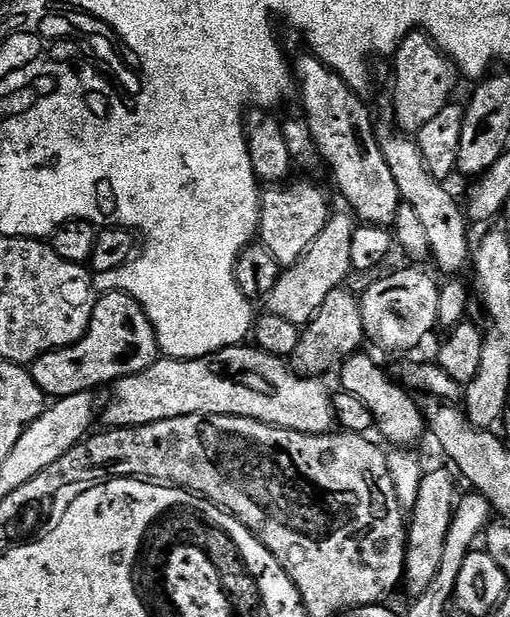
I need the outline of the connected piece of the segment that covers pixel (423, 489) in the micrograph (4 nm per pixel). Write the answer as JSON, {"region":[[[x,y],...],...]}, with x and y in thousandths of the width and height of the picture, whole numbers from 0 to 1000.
{"region":[[[857,760],[851,767],[835,765],[827,771],[822,809],[814,809],[798,838],[790,955],[796,955],[804,961],[802,968],[810,971],[829,964],[829,958],[845,947],[845,938],[853,937],[861,912],[867,911],[871,880],[876,877],[892,820],[890,768],[882,767],[873,760]]]}

